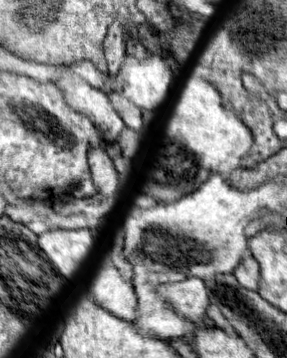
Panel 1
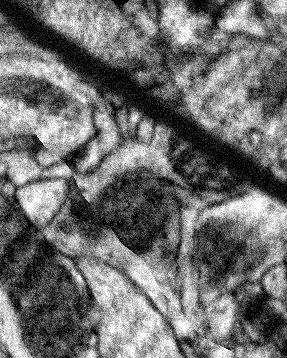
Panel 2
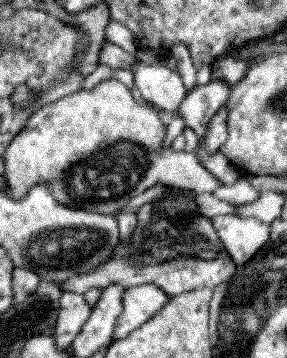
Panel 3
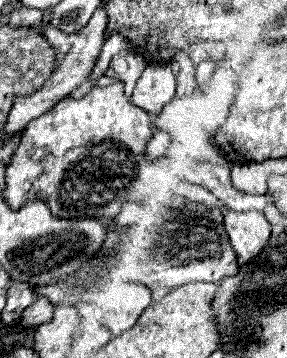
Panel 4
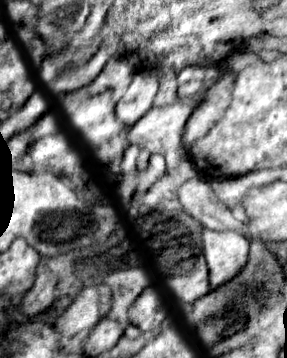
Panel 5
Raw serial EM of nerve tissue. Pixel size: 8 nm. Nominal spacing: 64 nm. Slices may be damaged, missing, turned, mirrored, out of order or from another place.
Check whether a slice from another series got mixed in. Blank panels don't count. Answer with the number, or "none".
none

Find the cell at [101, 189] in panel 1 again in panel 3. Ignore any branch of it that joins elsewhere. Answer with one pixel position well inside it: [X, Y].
[217, 132]

